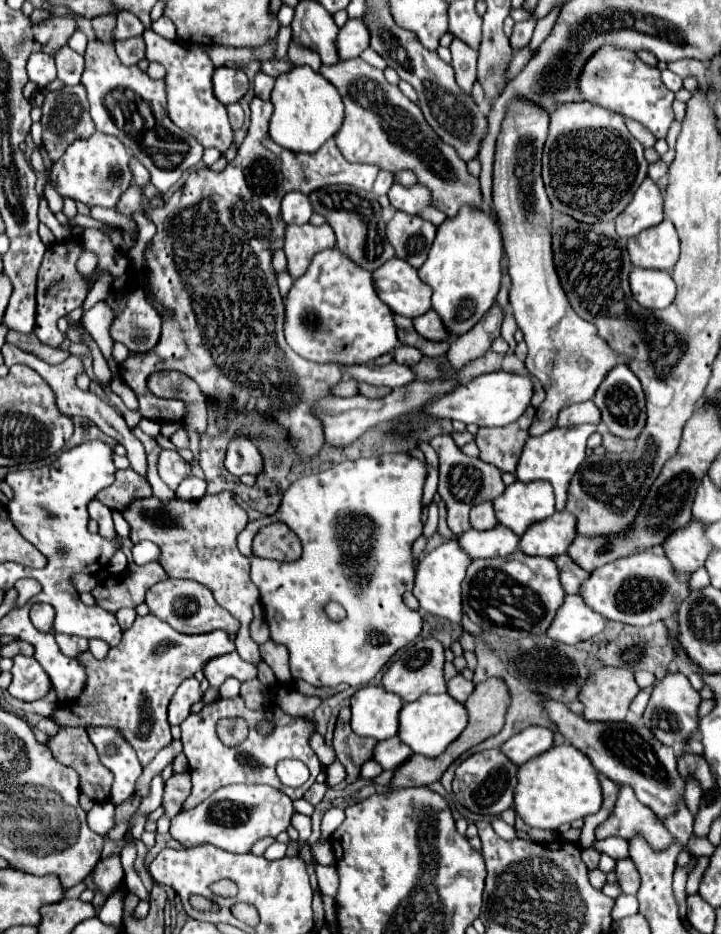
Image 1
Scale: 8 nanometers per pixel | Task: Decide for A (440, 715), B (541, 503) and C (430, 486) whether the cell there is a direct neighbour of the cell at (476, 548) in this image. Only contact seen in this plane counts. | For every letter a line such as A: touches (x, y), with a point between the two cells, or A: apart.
A: apart
B: touches (510, 529)
C: apart

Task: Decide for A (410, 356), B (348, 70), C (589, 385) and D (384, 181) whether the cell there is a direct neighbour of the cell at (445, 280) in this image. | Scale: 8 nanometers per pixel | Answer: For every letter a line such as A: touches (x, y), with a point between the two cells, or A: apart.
A: apart
B: touches (461, 207)
C: touches (503, 238)
D: apart

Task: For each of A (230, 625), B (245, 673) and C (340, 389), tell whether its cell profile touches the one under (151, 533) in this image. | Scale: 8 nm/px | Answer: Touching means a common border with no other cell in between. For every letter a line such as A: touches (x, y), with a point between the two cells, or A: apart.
A: touches (213, 598)
B: touches (243, 659)
C: apart

